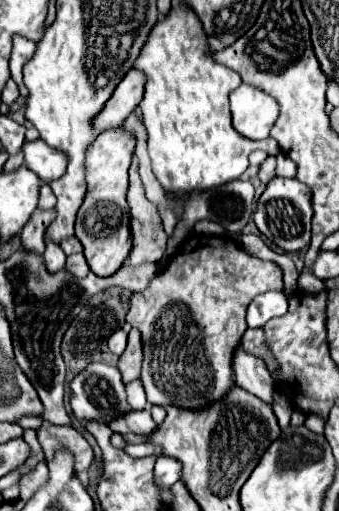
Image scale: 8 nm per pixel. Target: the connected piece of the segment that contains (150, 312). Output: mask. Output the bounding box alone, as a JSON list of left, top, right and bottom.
[127,236,283,410]

